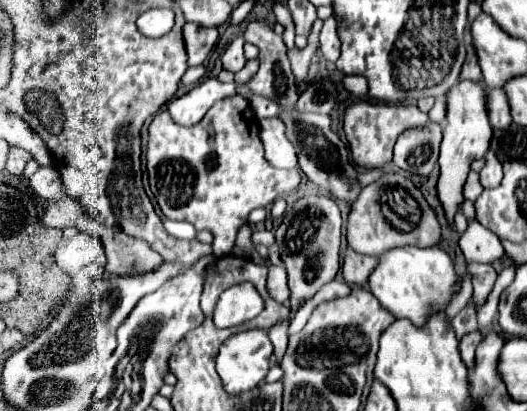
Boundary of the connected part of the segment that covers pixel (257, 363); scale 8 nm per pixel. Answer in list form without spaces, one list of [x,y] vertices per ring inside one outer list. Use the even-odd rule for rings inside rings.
[[[251,329],[231,335],[227,341],[223,341],[219,355],[217,355],[217,373],[223,381],[223,389],[227,393],[243,393],[251,391],[265,379],[269,371],[269,359],[273,355],[273,343],[263,329]]]

